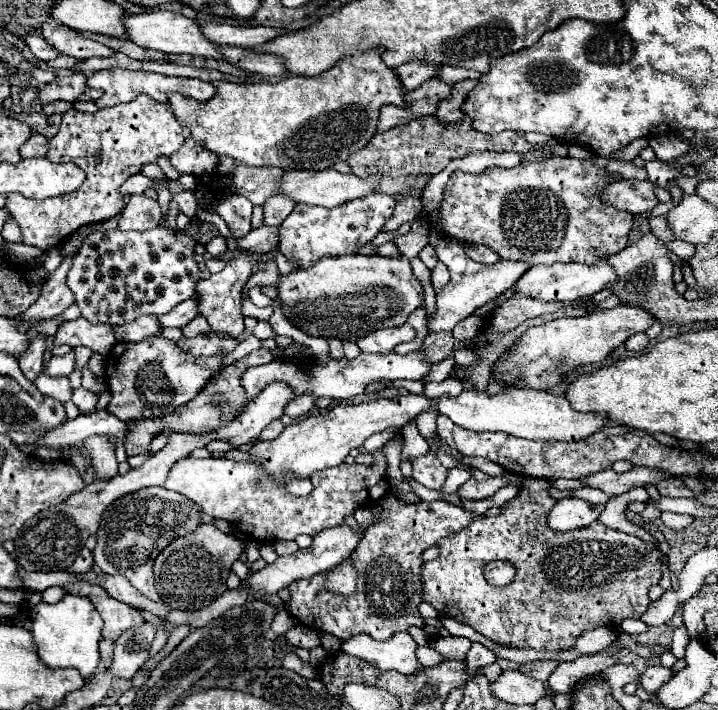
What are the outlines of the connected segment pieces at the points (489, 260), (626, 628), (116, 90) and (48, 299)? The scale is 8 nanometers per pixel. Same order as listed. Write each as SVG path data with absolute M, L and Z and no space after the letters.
M464 244L464 250L466 254L480 262L480 264L494 264L500 260L500 256L496 252L492 252L492 248L486 248L486 246L478 246L478 244Z
M626 619L617 629L620 632L626 632L632 635L646 632L648 626L646 626L641 620Z
M108 68L98 70L94 76L88 78L90 88L102 90L102 98L96 100L98 108L116 106L122 102L132 102L138 94L148 94L160 104L168 104L166 94L168 92L186 92L190 90L192 78L170 78L164 74L152 74L152 72L134 72L126 68Z
M72 256L64 258L62 264L56 268L56 272L52 272L46 282L44 288L40 292L40 298L28 308L28 312L24 312L20 318L34 324L40 320L50 320L58 314L62 314L70 304L74 304L74 296L70 292L70 288L66 286L66 272L72 266Z

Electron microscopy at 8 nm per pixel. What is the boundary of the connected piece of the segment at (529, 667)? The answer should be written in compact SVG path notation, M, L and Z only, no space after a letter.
M538 660L538 662L528 662L528 664L524 664L524 666L520 668L520 672L528 674L528 676L536 676L536 680L540 680L540 682L546 684L548 676L554 672L554 668L556 668L558 664L560 664L558 660Z

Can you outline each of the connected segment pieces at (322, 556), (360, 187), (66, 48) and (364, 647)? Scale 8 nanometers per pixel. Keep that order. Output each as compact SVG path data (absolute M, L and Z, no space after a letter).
M342 524L342 526L336 526L336 528L324 530L324 532L320 532L320 534L314 536L312 546L308 546L304 550L298 550L298 552L294 552L290 556L280 556L274 564L268 564L268 566L264 566L258 572L248 574L248 586L246 586L246 590L248 590L250 598L256 598L258 592L276 594L280 588L290 586L294 580L310 578L310 576L314 576L318 572L334 568L336 564L340 564L340 560L346 560L354 552L354 548L358 546L358 542L360 542L360 538L362 538L362 534L366 532L368 526L370 524L358 524L358 530L352 530L350 526Z
M334 168L322 170L322 172L312 172L312 170L288 170L284 172L282 180L280 180L280 194L294 200L294 202L304 202L304 204L318 204L324 208L334 208L342 202L354 200L354 198L362 198L372 194L374 184L378 184L382 176L380 174L372 174L368 178L358 178L354 174L340 174Z
M50 20L50 22L44 22L42 24L42 36L44 40L56 48L58 52L66 54L66 56L72 56L72 58L78 58L78 60L86 60L86 58L92 58L92 56L112 56L114 50L104 46L104 44L98 44L94 40L88 40L88 38L82 38L78 32Z
M398 632L386 642L376 642L370 636L354 636L342 642L346 654L354 654L380 670L396 670L400 674L414 674L422 668L416 658L418 644L408 632Z

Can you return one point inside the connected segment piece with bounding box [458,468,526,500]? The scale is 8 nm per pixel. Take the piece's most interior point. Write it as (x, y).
(480, 486)

